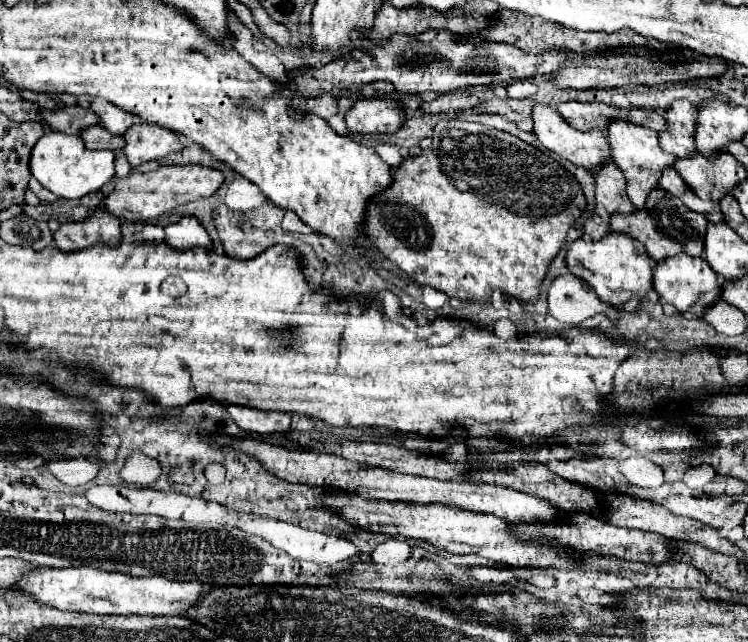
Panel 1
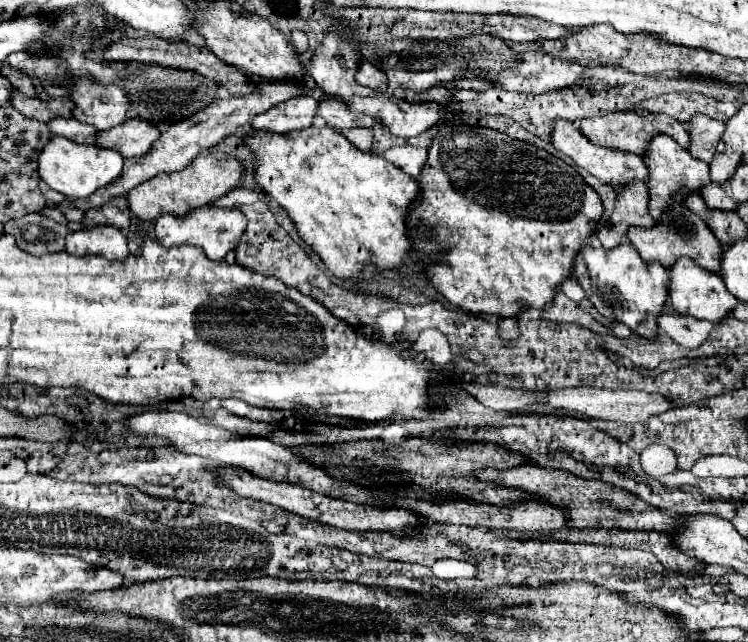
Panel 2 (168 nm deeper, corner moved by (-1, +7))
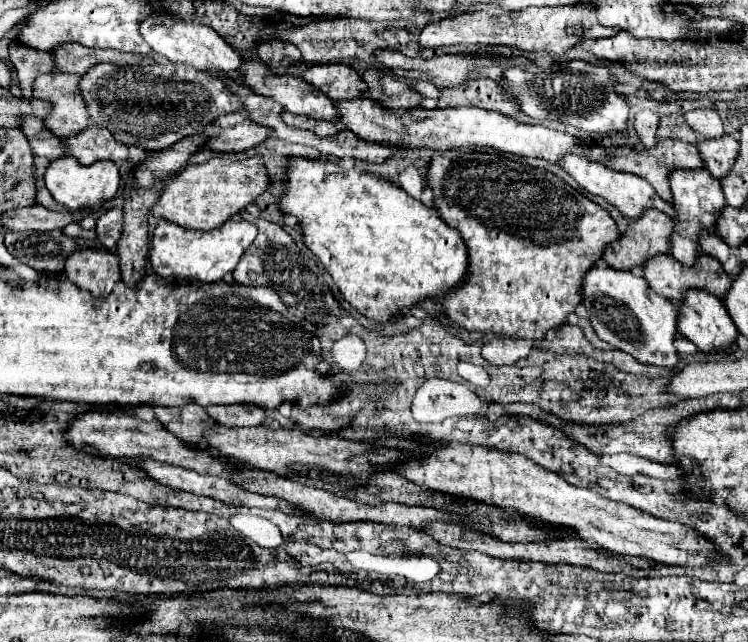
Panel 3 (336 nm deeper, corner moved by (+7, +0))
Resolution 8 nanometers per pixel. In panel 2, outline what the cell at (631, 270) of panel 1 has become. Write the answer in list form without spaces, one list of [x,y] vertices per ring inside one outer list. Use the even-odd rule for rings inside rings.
[[[630,244],[616,248],[584,246],[572,266],[574,278],[582,284],[586,298],[594,308],[608,320],[624,322],[632,332],[654,340],[656,338],[656,316],[668,298],[668,270],[660,262],[646,262]]]

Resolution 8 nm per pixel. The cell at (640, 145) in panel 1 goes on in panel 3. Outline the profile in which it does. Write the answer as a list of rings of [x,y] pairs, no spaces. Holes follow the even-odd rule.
[[[674,171],[670,175],[670,189],[674,195],[674,209],[678,209],[678,221],[674,221],[674,229],[678,229],[678,237],[674,237],[674,257],[686,265],[694,267],[700,245],[698,237],[702,231],[716,233],[716,221],[726,207],[726,199],[720,187],[720,181],[712,177],[708,171]]]

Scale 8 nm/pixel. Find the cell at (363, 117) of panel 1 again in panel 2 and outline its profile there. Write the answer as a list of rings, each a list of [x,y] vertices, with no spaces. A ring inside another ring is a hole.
[[[328,98],[320,102],[320,116],[326,120],[328,126],[336,130],[348,130],[348,128],[372,128],[380,124],[378,118],[374,116],[364,116],[360,112],[354,112],[346,102],[340,98]]]

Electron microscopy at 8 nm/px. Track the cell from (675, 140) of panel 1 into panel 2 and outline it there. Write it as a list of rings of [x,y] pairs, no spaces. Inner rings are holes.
[[[696,114],[688,122],[688,128],[690,128],[688,152],[698,160],[710,162],[710,158],[714,156],[714,146],[722,136],[724,122],[718,122],[706,114]]]

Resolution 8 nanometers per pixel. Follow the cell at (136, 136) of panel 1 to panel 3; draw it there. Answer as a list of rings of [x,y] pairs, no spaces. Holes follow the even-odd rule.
[[[88,125],[76,135],[64,137],[62,143],[70,151],[70,155],[76,157],[82,165],[90,165],[98,159],[108,159],[108,161],[112,159],[114,163],[128,159],[128,147],[118,143],[110,135],[110,131],[100,129],[96,125]]]

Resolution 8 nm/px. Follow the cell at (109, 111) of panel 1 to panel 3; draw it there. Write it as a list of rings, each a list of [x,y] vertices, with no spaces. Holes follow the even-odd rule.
[[[46,73],[38,75],[32,85],[32,97],[52,103],[52,111],[42,119],[46,129],[56,137],[70,137],[82,131],[90,117],[78,93],[78,75]]]

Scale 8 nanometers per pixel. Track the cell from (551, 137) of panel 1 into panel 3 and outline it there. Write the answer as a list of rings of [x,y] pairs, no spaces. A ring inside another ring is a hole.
[[[564,157],[562,169],[564,169],[570,177],[574,177],[574,181],[576,181],[582,189],[586,189],[586,191],[592,193],[592,195],[598,195],[598,197],[606,199],[606,201],[608,201],[610,205],[614,205],[624,217],[640,219],[646,209],[658,209],[658,211],[666,213],[666,215],[672,217],[672,219],[676,217],[674,207],[666,205],[666,203],[654,193],[654,189],[652,189],[646,181],[642,181],[642,177],[634,177],[634,175],[630,175],[630,173],[620,173],[620,171],[614,171],[614,169],[610,169],[610,167],[606,167],[606,165],[594,165],[594,163],[590,163],[590,161],[582,161],[582,157]]]

